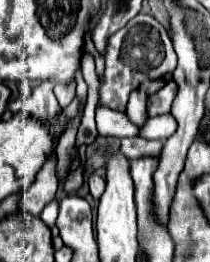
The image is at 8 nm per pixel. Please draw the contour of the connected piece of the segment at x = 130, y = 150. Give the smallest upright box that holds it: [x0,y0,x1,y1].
[120,136,164,160]

